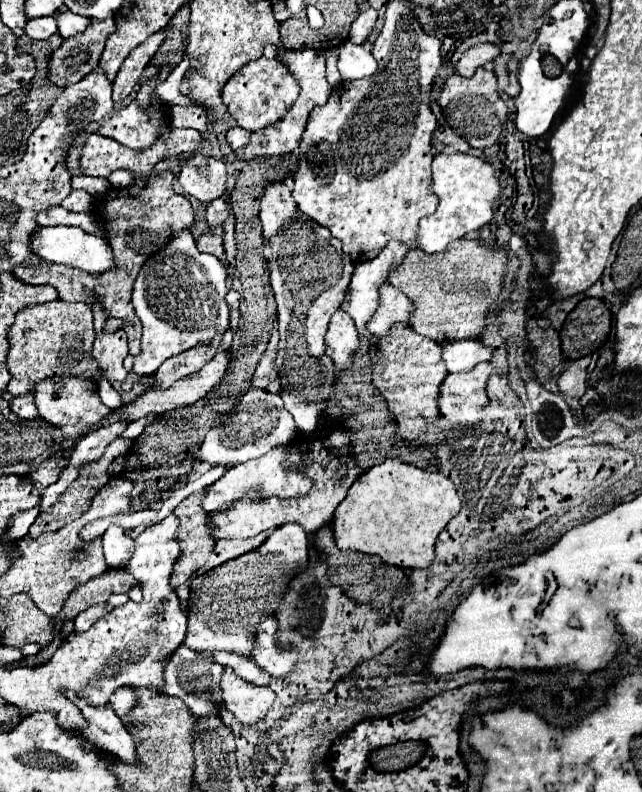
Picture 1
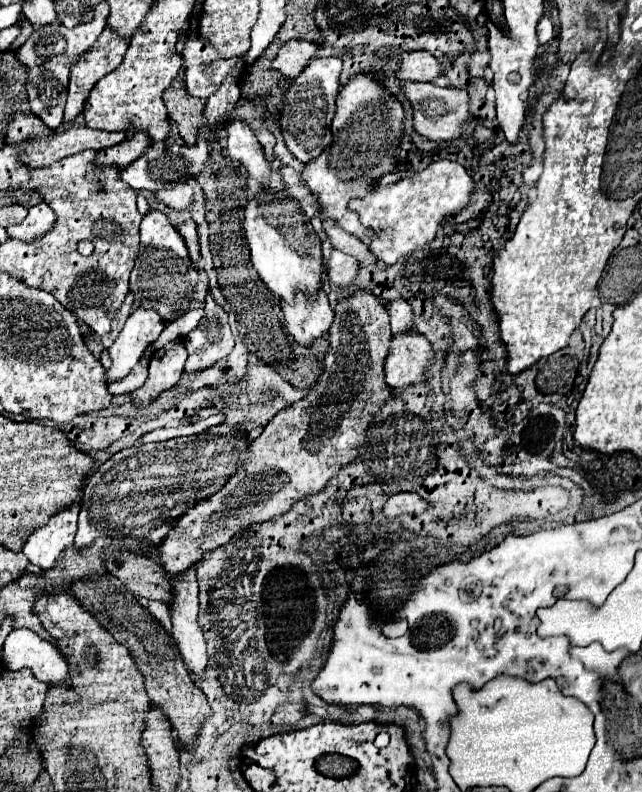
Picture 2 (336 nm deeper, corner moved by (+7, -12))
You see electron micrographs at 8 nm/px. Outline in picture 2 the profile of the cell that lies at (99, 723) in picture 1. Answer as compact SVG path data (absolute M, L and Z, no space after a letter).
M29 628L15 630L5 640L5 664L9 670L29 666L37 680L63 684L69 678L69 664L57 646L41 640Z

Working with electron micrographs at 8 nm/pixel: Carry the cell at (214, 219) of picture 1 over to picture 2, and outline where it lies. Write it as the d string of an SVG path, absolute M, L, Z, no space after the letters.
M189 184L181 186L181 188L173 188L173 190L163 190L155 194L159 198L159 202L177 208L177 210L189 210L189 206L193 204L193 188Z

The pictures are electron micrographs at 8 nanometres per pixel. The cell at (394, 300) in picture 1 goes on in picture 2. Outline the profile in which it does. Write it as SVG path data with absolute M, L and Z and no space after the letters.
M333 250L329 260L327 260L327 266L329 266L329 282L341 290L349 290L355 286L355 280L357 280L357 274L359 274L359 262L353 258L353 256L347 256L339 250Z

